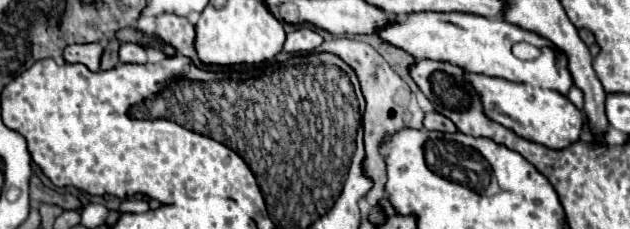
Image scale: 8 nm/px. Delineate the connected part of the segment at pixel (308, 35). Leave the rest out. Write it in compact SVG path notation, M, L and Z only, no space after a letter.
M301 27L301 29L295 29L287 35L287 41L285 41L285 51L289 53L297 53L297 51L313 51L315 47L319 47L323 43L323 37L309 29L309 27Z

